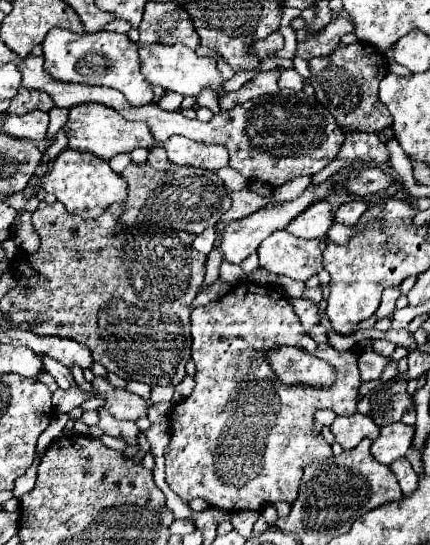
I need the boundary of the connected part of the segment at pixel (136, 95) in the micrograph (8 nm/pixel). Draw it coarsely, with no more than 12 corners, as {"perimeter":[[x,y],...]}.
{"perimeter":[[51,29],[45,71],[59,81],[153,101],[127,35]]}

